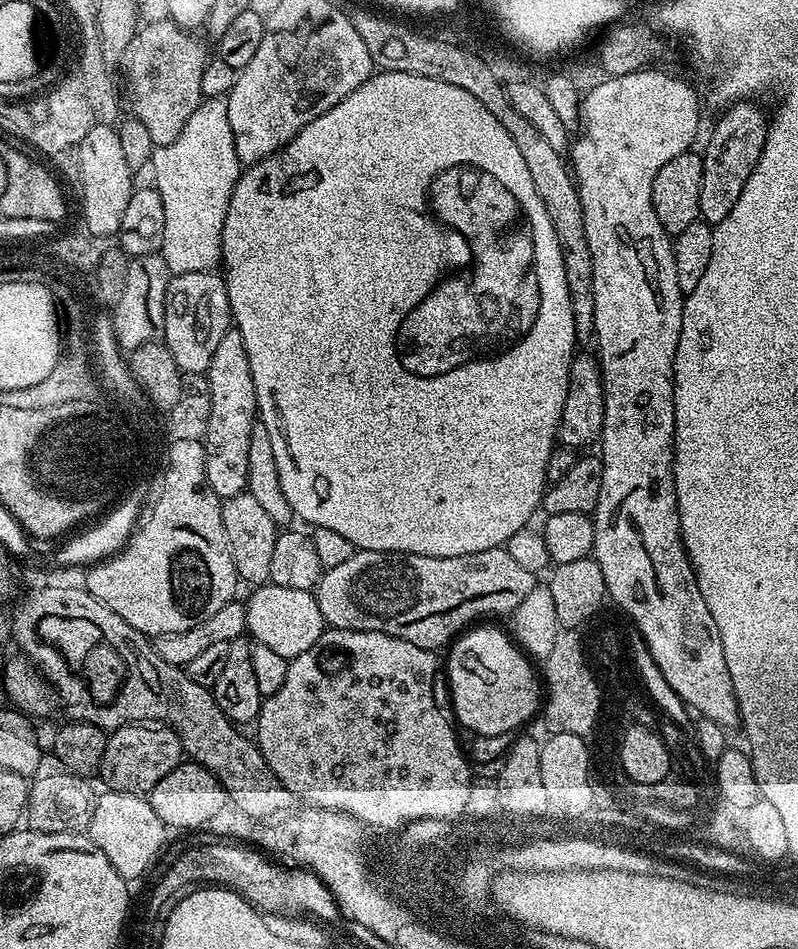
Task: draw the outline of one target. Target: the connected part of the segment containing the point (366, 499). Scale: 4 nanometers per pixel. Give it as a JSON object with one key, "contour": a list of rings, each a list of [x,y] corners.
{"contour":[[[380,70],[380,71],[377,71],[377,72],[376,72],[376,73],[375,73],[375,74],[374,74],[374,75],[373,75],[373,76],[372,76],[372,77],[370,77],[370,78],[369,78],[369,79],[368,79],[368,80],[367,80],[367,81],[366,81],[366,83],[365,83],[365,84],[363,84],[363,85],[362,85],[362,86],[358,86],[358,90],[354,90],[354,94],[350,94],[350,95],[349,95],[349,96],[347,96],[347,97],[346,97],[346,98],[342,98],[342,102],[338,102],[338,106],[334,106],[334,107],[333,107],[333,108],[331,108],[331,109],[330,109],[330,110],[326,110],[326,114],[322,114],[322,115],[321,115],[321,116],[319,116],[319,117],[318,117],[318,118],[314,118],[314,122],[310,122],[310,126],[306,126],[306,127],[305,127],[305,128],[304,128],[304,129],[302,129],[302,130],[301,130],[301,131],[300,131],[300,133],[298,133],[298,135],[297,135],[297,136],[295,136],[295,137],[294,137],[294,139],[293,139],[293,140],[291,140],[291,142],[290,142],[290,143],[289,143],[289,144],[287,144],[287,146],[285,146],[285,147],[284,147],[284,148],[282,148],[282,149],[280,149],[280,151],[279,151],[279,152],[277,152],[277,153],[276,153],[276,155],[274,155],[274,156],[268,156],[268,157],[267,157],[267,158],[265,158],[265,160],[259,160],[259,162],[258,162],[258,163],[256,163],[256,164],[250,164],[250,165],[247,165],[247,167],[245,167],[245,168],[244,168],[244,169],[243,169],[243,171],[241,171],[241,174],[240,174],[240,177],[239,177],[239,178],[237,178],[237,179],[236,179],[236,185],[235,185],[235,186],[234,186],[234,190],[233,190],[233,191],[232,191],[232,193],[231,193],[231,194],[230,194],[230,206],[229,206],[229,207],[228,207],[228,209],[227,209],[227,210],[226,210],[226,222],[225,222],[225,223],[224,223],[224,225],[223,225],[223,226],[222,226],[222,246],[221,246],[221,247],[220,247],[220,254],[221,254],[221,257],[222,257],[222,275],[223,275],[223,278],[224,278],[224,285],[225,285],[225,286],[226,286],[226,290],[227,290],[227,291],[228,291],[228,301],[229,301],[229,302],[230,302],[230,306],[231,306],[231,307],[232,307],[232,319],[233,319],[233,321],[234,321],[234,328],[235,328],[235,331],[237,331],[237,332],[240,332],[240,333],[241,333],[241,334],[242,334],[242,344],[243,344],[243,345],[244,345],[244,346],[246,346],[246,354],[247,354],[247,355],[248,355],[248,357],[249,357],[249,358],[250,358],[250,374],[251,374],[251,375],[252,375],[252,377],[253,377],[253,378],[254,378],[254,392],[255,392],[255,394],[256,394],[256,406],[257,406],[257,409],[258,409],[258,420],[259,420],[259,423],[261,423],[261,424],[264,424],[264,425],[265,425],[265,426],[266,426],[266,434],[270,434],[270,447],[271,447],[271,448],[273,448],[273,449],[274,449],[274,462],[278,462],[278,482],[282,482],[282,494],[286,494],[286,502],[290,502],[290,506],[291,506],[291,507],[292,507],[292,515],[293,515],[293,517],[295,517],[295,519],[296,519],[296,520],[297,520],[297,521],[299,521],[299,520],[305,520],[305,522],[306,522],[306,523],[308,523],[308,526],[311,526],[311,527],[312,527],[312,528],[325,528],[325,529],[326,529],[326,530],[334,530],[334,531],[336,531],[336,533],[338,533],[338,534],[343,534],[343,535],[344,535],[344,536],[345,536],[345,537],[346,537],[346,538],[350,538],[350,542],[351,542],[351,543],[352,543],[352,545],[354,545],[354,547],[356,547],[356,548],[357,548],[357,550],[363,550],[363,551],[365,551],[365,552],[413,552],[413,553],[414,553],[414,554],[422,554],[422,555],[423,555],[423,556],[437,556],[437,557],[438,557],[438,558],[454,558],[454,557],[455,557],[455,556],[461,556],[461,555],[462,555],[462,554],[478,554],[478,553],[479,553],[479,552],[481,552],[481,551],[482,551],[482,550],[490,550],[490,549],[491,549],[491,548],[498,548],[498,547],[501,547],[501,546],[504,546],[504,545],[507,545],[507,543],[508,543],[508,539],[509,539],[509,538],[510,538],[510,534],[514,534],[514,533],[515,533],[515,532],[517,532],[517,531],[518,531],[518,530],[522,530],[522,529],[523,529],[523,528],[524,528],[524,527],[526,527],[526,525],[527,525],[527,524],[528,524],[528,523],[529,523],[529,521],[531,521],[531,520],[528,520],[528,519],[530,519],[530,518],[531,518],[531,516],[532,516],[532,515],[534,515],[534,514],[535,514],[535,512],[536,512],[536,508],[537,508],[537,512],[538,512],[538,509],[539,509],[539,508],[540,508],[540,507],[541,507],[541,504],[542,504],[542,501],[543,501],[543,498],[544,498],[544,489],[545,489],[545,487],[546,487],[546,485],[547,485],[547,484],[548,484],[548,479],[547,479],[547,478],[546,478],[546,466],[547,466],[547,465],[548,465],[548,463],[549,463],[549,462],[550,462],[550,454],[551,454],[551,453],[552,453],[552,449],[553,449],[553,448],[555,448],[555,447],[557,447],[557,444],[558,444],[558,441],[557,441],[557,438],[556,438],[556,431],[558,431],[558,429],[560,429],[560,419],[561,419],[561,418],[562,418],[562,402],[566,402],[566,386],[567,386],[567,385],[568,385],[568,375],[569,375],[569,374],[570,374],[570,362],[571,362],[571,361],[572,361],[572,357],[573,357],[573,355],[574,355],[574,353],[575,353],[575,352],[576,352],[576,351],[577,351],[577,348],[576,348],[576,347],[578,347],[578,341],[577,341],[577,339],[576,339],[576,327],[575,327],[575,326],[574,326],[574,314],[573,314],[573,313],[572,313],[572,307],[571,307],[571,306],[570,306],[570,290],[566,290],[566,270],[565,270],[565,269],[563,269],[563,267],[562,267],[562,250],[558,250],[558,238],[554,238],[554,226],[550,226],[550,217],[548,217],[548,216],[547,216],[547,214],[546,214],[546,206],[542,206],[542,198],[538,198],[538,190],[534,190],[534,181],[532,181],[532,179],[530,179],[530,169],[528,169],[528,167],[526,167],[526,161],[525,161],[525,160],[523,160],[523,159],[522,159],[522,153],[521,153],[521,152],[519,152],[519,150],[518,150],[518,146],[514,146],[514,138],[510,138],[510,134],[506,134],[506,126],[502,126],[502,122],[498,122],[498,118],[494,118],[494,114],[490,114],[490,110],[486,110],[486,106],[482,106],[482,102],[478,102],[478,98],[474,98],[474,94],[466,94],[466,90],[462,90],[462,89],[461,89],[461,88],[459,88],[459,87],[458,87],[458,86],[449,86],[449,84],[448,84],[448,83],[447,83],[447,82],[434,82],[434,78],[418,78],[418,74],[402,74],[402,73],[401,73],[401,72],[385,72],[385,71],[383,71],[383,70]]]}

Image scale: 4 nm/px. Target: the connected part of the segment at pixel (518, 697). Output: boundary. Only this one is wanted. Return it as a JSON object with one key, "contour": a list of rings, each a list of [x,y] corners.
{"contour":[[[476,626],[471,630],[465,631],[463,635],[459,637],[451,645],[450,651],[452,653],[448,656],[448,664],[446,660],[446,679],[448,681],[448,687],[450,689],[450,699],[452,702],[452,711],[454,713],[455,719],[459,721],[461,725],[465,724],[466,727],[469,728],[469,733],[481,736],[482,734],[502,734],[503,732],[511,732],[515,733],[516,728],[520,728],[524,723],[527,722],[528,719],[531,718],[532,715],[541,707],[542,704],[542,684],[538,679],[538,672],[536,672],[532,667],[534,667],[533,661],[529,659],[525,653],[521,652],[519,647],[514,643],[513,637],[509,635],[507,631],[499,632],[496,628],[480,628],[484,626]]]}

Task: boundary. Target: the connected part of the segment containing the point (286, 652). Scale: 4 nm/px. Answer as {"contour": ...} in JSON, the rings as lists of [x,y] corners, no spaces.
{"contour":[[[269,582],[253,587],[251,592],[252,597],[246,600],[247,635],[255,643],[270,646],[270,650],[282,654],[282,658],[290,661],[298,654],[306,654],[326,631],[322,610],[318,610],[318,602],[311,591],[287,589]]]}

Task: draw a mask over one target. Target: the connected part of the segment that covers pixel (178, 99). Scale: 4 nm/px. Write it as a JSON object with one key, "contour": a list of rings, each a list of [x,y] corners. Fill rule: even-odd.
{"contour":[[[171,18],[153,24],[144,24],[137,27],[134,38],[126,46],[122,57],[122,76],[129,80],[126,84],[126,96],[132,99],[131,115],[136,117],[143,126],[146,126],[147,133],[153,138],[156,146],[174,142],[178,134],[182,134],[182,126],[198,110],[202,103],[202,70],[208,63],[209,53],[204,53],[205,41],[187,28],[178,27]]]}

